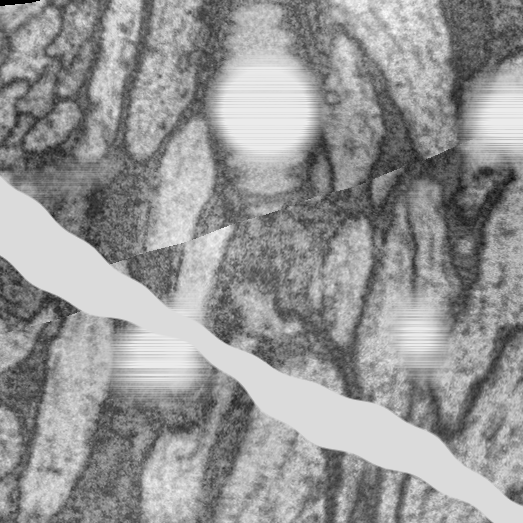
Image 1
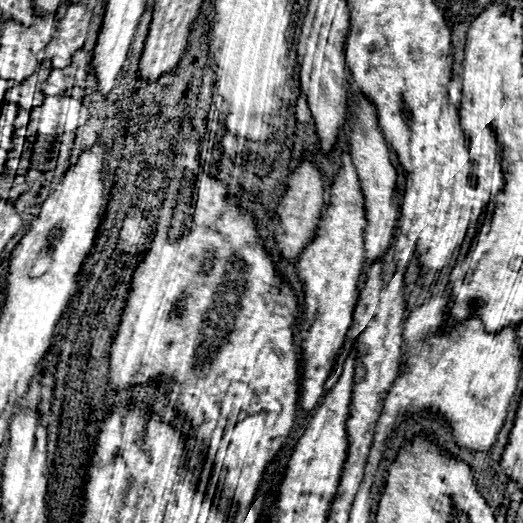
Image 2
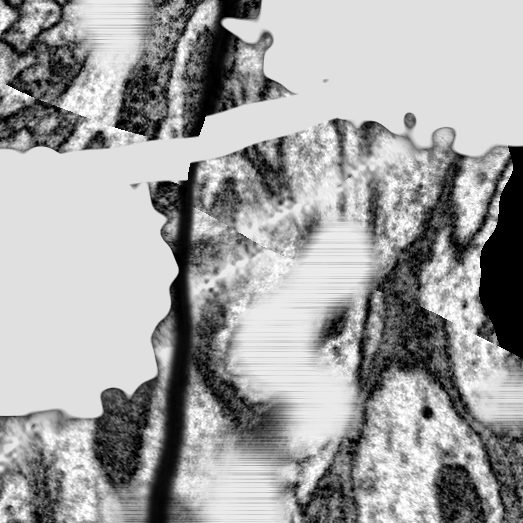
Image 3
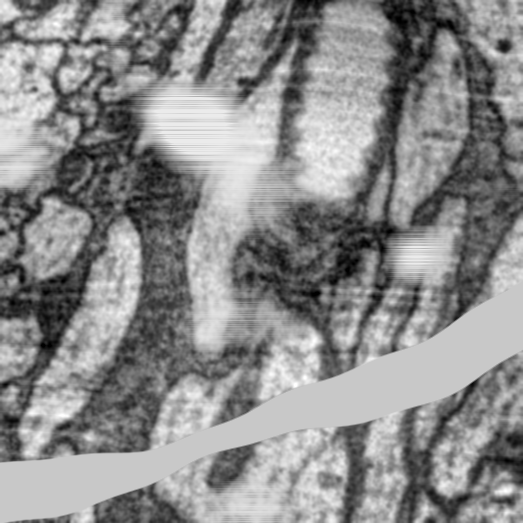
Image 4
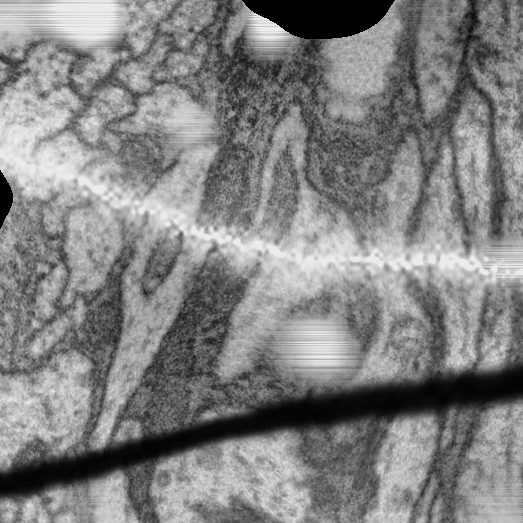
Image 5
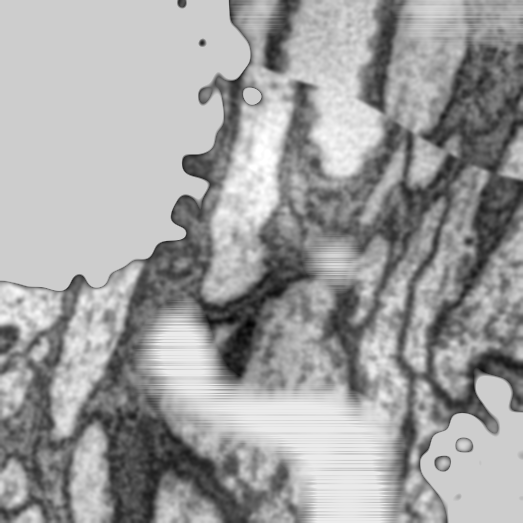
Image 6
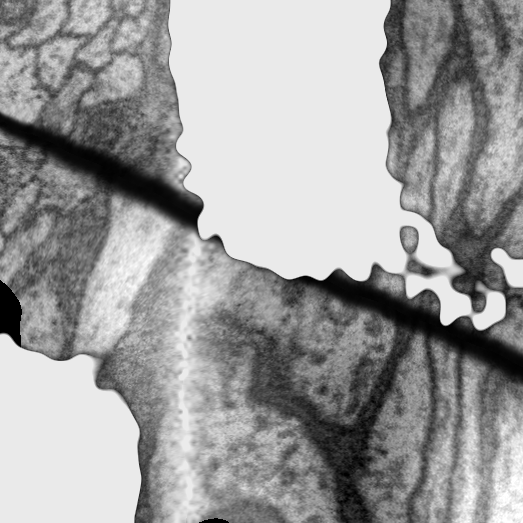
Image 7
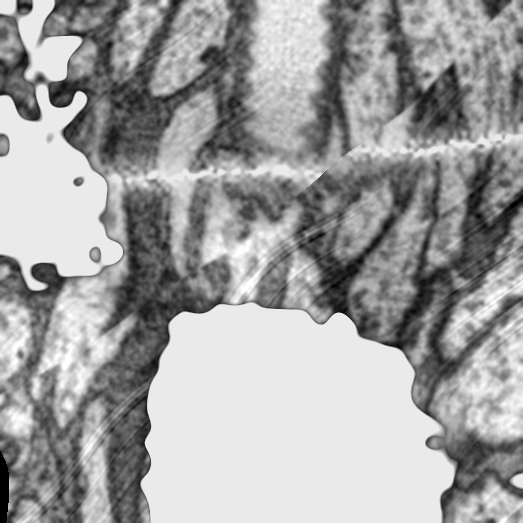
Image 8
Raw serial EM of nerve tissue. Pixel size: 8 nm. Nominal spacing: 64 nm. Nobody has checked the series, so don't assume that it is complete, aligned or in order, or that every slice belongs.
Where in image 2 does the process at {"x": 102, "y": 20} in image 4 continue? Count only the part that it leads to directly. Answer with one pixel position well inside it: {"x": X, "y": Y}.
{"x": 17, "y": 60}

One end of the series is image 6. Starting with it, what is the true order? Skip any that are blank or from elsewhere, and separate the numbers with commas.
6, 4, 1, 8, 7, 2, 5, 3

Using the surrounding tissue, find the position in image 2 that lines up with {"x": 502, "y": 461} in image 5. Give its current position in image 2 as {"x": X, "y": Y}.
{"x": 418, "y": 488}

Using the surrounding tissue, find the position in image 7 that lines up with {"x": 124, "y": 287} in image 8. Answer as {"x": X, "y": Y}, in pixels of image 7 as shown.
{"x": 173, "y": 234}

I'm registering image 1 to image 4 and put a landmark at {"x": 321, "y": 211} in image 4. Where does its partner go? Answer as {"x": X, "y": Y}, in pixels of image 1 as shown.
{"x": 306, "y": 218}

